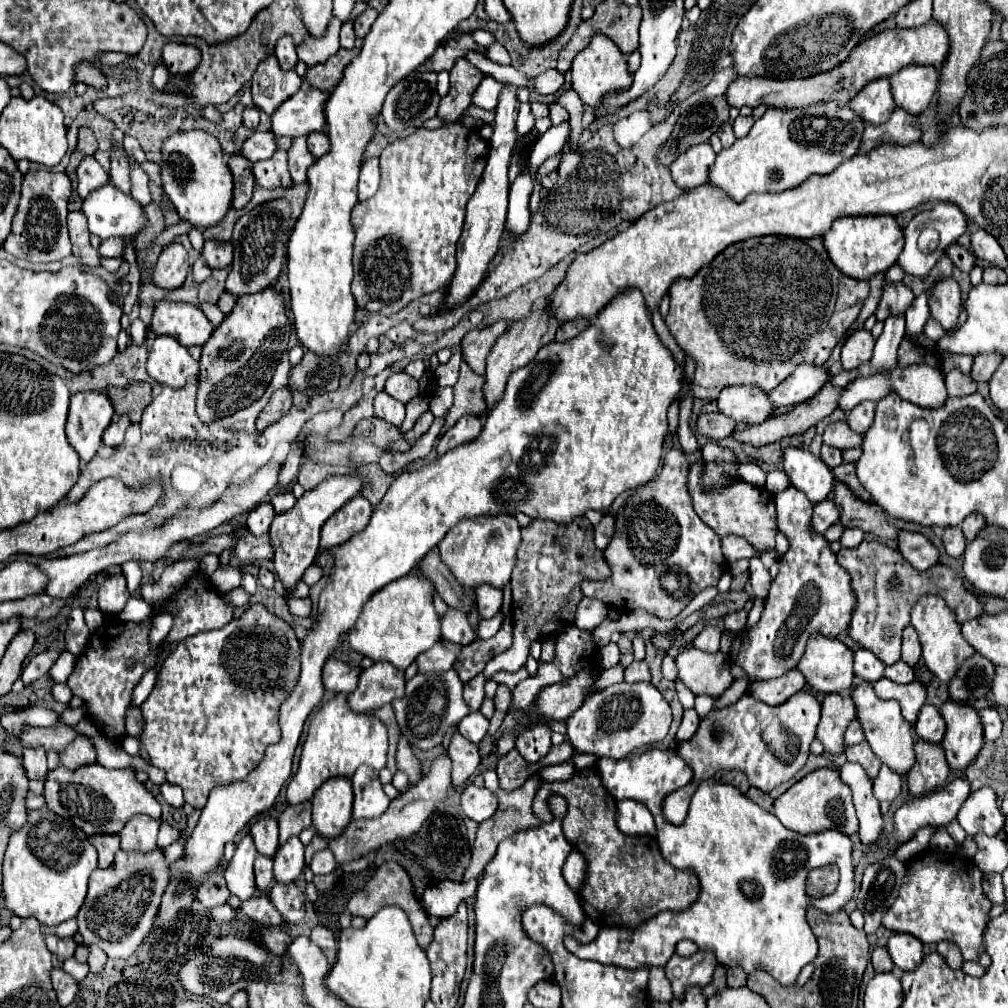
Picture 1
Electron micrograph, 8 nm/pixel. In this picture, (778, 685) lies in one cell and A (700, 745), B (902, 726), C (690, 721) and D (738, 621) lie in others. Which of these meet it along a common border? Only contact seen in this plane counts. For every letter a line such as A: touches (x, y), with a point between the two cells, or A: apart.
A: touches (776, 705)
B: apart
C: apart
D: apart

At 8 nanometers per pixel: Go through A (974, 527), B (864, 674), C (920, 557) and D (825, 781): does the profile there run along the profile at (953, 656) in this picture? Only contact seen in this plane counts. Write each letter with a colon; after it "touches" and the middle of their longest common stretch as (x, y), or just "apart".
A: apart
B: apart
C: apart
D: apart

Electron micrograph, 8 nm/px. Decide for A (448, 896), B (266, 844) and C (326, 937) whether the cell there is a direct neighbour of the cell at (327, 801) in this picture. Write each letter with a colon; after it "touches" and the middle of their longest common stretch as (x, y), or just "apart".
A: apart
B: apart
C: apart

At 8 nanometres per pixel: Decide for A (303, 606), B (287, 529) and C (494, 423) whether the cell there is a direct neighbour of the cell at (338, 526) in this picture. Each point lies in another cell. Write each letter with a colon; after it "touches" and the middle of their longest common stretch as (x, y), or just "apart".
A: apart
B: touches (329, 517)
C: touches (360, 531)

